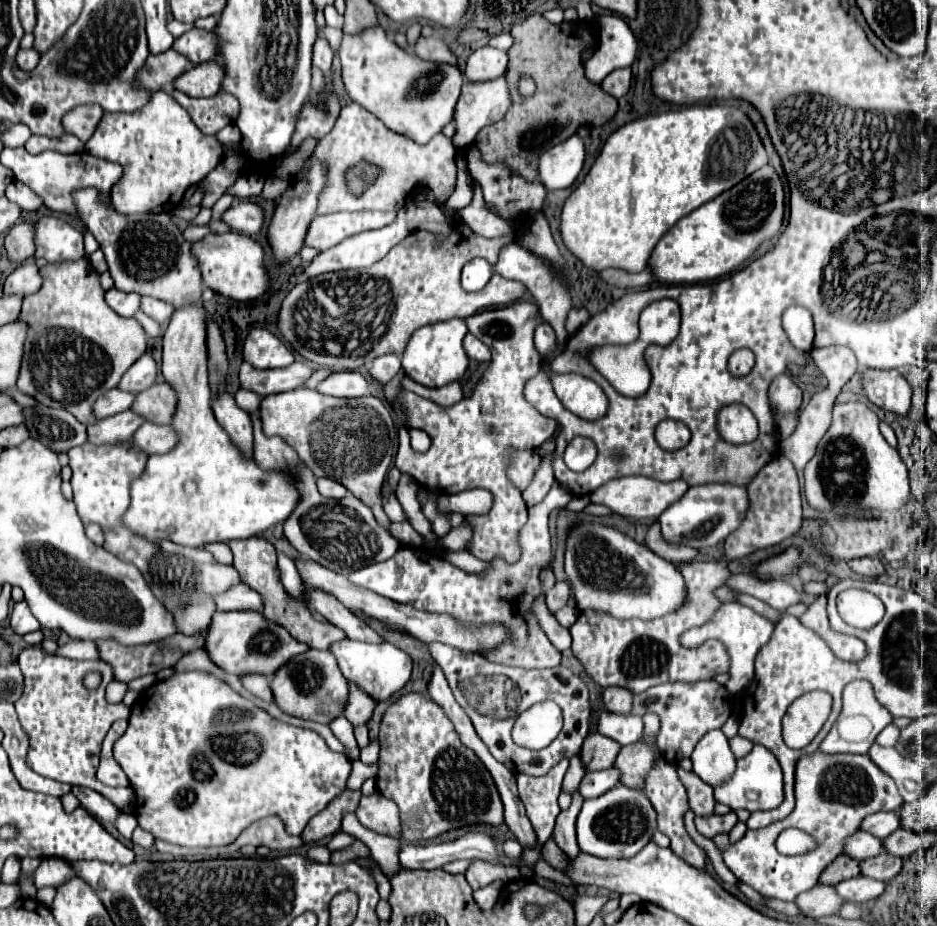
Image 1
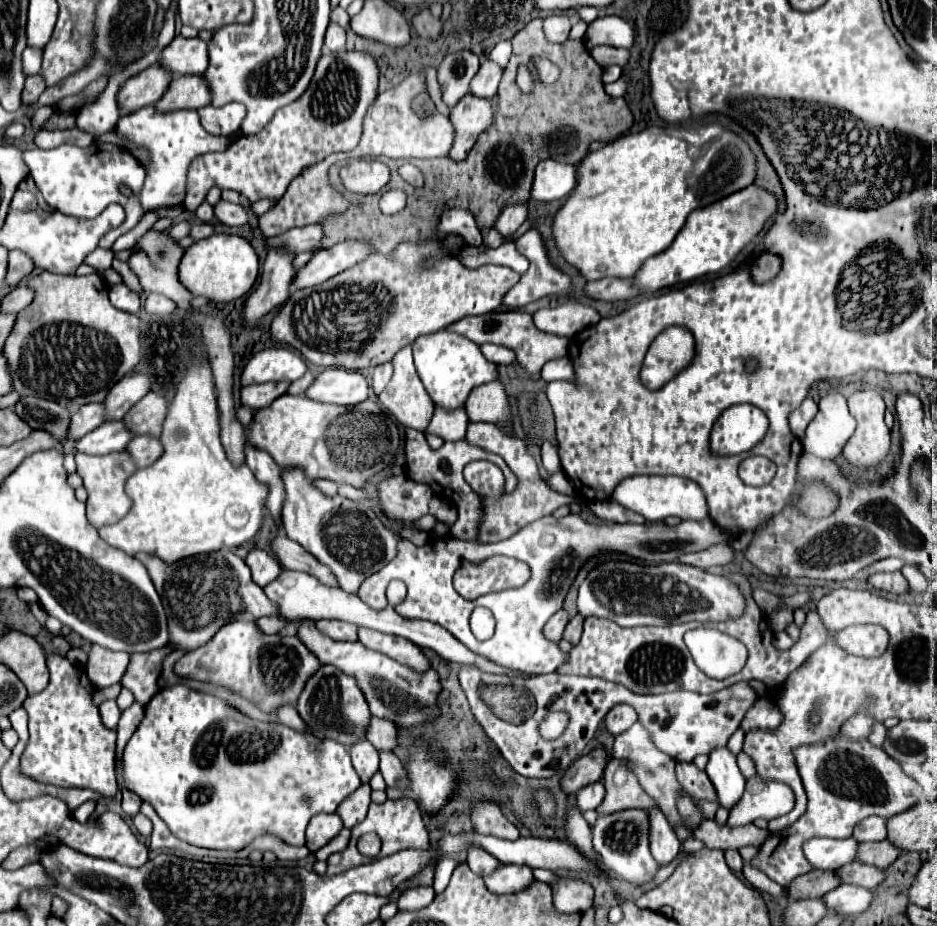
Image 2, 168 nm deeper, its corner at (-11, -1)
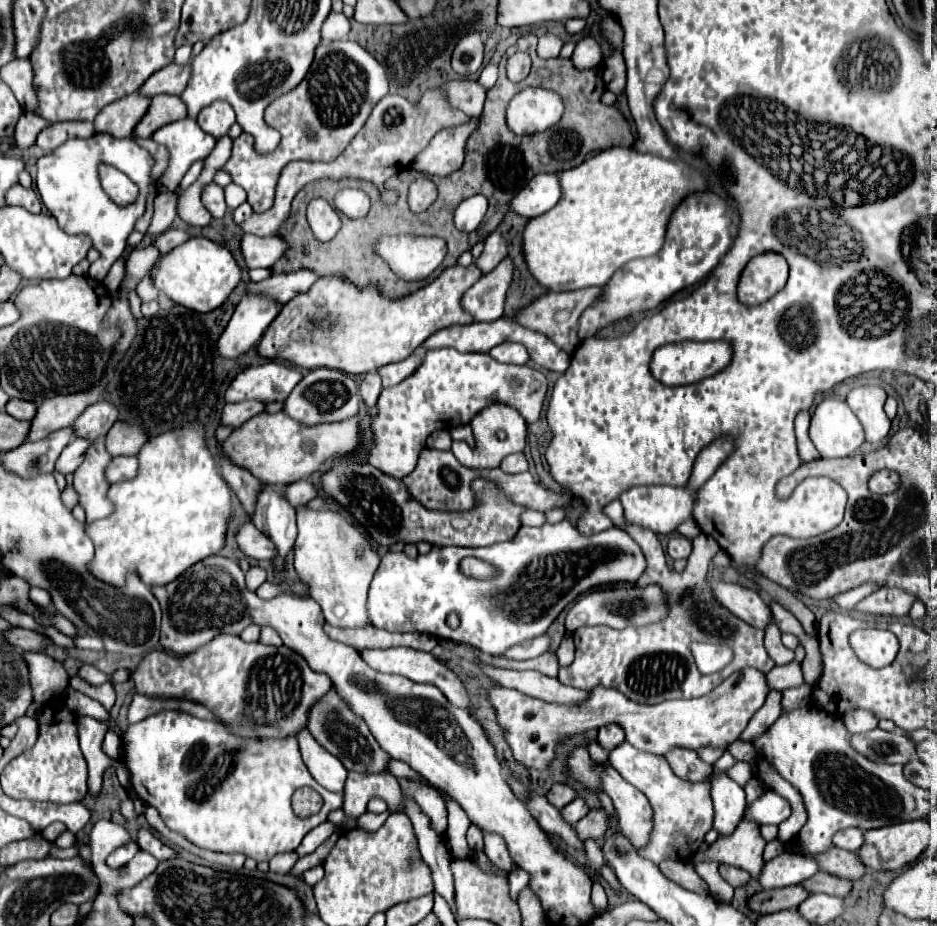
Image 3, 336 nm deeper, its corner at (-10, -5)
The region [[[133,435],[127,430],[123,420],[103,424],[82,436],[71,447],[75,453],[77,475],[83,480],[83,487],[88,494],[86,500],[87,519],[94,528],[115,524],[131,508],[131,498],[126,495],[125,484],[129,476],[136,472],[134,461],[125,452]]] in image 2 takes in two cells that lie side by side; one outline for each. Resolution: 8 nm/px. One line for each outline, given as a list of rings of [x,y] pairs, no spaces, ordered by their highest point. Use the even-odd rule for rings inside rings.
[[[123,420],[112,422],[104,421],[103,424],[91,430],[74,442],[72,452],[82,455],[103,455],[109,452],[125,451],[133,435],[127,430]]]
[[[109,452],[103,455],[82,455],[75,453],[77,475],[83,480],[83,487],[88,494],[86,500],[87,519],[94,528],[115,524],[131,508],[131,498],[126,495],[125,484],[129,476],[136,472],[134,461],[127,452]]]

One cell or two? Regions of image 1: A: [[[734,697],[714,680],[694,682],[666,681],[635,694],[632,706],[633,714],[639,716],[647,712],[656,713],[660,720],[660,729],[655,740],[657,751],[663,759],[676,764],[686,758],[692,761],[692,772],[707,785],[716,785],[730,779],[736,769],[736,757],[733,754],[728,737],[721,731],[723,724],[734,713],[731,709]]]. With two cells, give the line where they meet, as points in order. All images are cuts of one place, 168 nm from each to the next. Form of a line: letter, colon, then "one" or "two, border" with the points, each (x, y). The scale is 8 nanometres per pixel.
A: two, border (720, 729), (715, 728), (707, 731), (695, 744), (690, 757)

